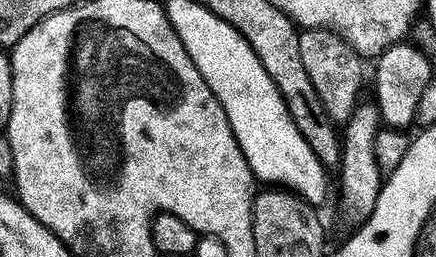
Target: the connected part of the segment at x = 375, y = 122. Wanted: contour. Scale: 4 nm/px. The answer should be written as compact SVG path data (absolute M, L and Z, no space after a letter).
M361 101L354 108L354 112L348 117L342 126L342 145L340 147L340 218L351 228L359 228L364 225L374 212L374 204L380 195L382 185L382 171L375 159L375 137L382 129L380 121L380 109L375 101Z

